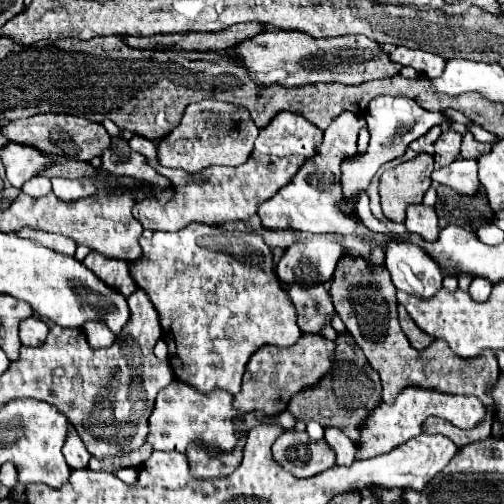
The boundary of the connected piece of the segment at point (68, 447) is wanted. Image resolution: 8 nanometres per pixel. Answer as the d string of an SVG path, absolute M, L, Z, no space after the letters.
M71 431L67 437L65 437L65 445L63 445L63 455L65 455L65 461L71 469L85 469L85 461L89 461L89 453L85 451L83 447L83 441L81 437L77 435L77 431Z

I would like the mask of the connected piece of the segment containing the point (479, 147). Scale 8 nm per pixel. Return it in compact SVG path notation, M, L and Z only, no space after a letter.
M465 133L463 145L461 145L461 157L463 159L477 159L489 151L491 151L489 143L479 143L471 133Z

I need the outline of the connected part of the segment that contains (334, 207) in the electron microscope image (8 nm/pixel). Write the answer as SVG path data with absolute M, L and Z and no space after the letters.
M345 111L331 123L331 127L325 129L323 141L321 145L317 145L315 155L303 163L303 167L297 171L291 183L259 205L257 215L261 217L261 225L265 229L273 229L273 231L295 229L295 231L307 231L307 233L341 231L341 235L357 233L361 237L369 237L373 245L381 245L383 241L383 247L387 247L385 235L369 231L359 221L357 215L355 219L347 219L347 215L339 215L339 163L343 161L343 155L353 155L357 151L357 133L363 125L365 125L365 119L361 115Z

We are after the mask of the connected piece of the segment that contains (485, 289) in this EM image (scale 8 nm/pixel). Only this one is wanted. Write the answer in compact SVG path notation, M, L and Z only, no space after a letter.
M475 277L469 285L469 295L475 299L475 301L485 301L491 293L491 281L483 279L483 277Z

